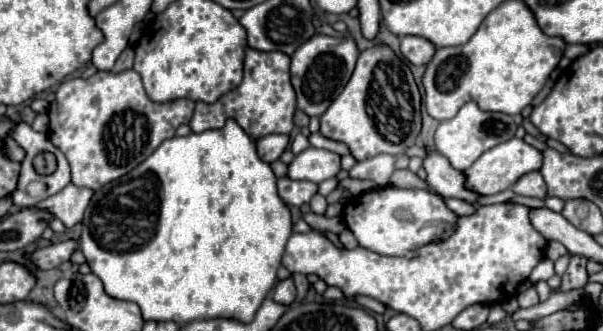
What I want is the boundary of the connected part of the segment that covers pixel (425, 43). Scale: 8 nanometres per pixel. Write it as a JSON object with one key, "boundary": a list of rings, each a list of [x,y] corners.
{"boundary":[[[404,36],[400,50],[402,50],[406,60],[420,66],[420,64],[428,64],[432,60],[436,46],[422,36]]]}

